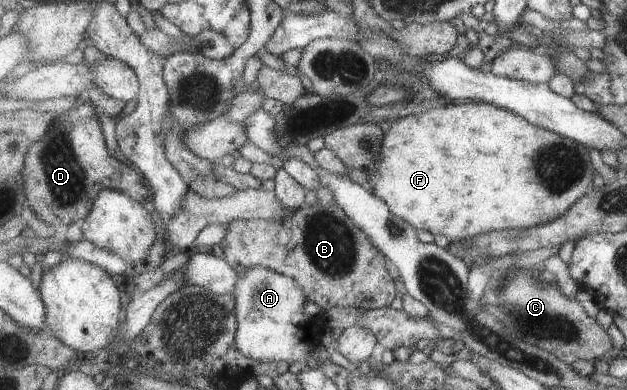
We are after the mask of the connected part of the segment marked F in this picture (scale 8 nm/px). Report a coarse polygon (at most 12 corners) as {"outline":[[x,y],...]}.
{"outline":[[490,102],[393,122],[367,171],[449,241],[550,224],[587,146]]}

